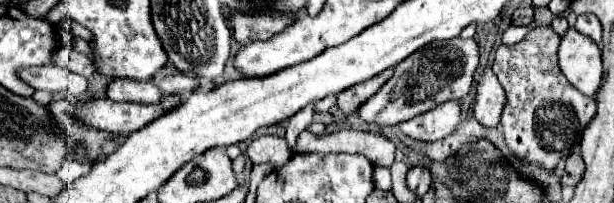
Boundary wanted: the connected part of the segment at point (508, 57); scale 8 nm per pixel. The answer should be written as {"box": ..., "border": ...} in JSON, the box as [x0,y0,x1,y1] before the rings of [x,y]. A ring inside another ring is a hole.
{"box":[493,27,597,169],"border":[[[537,27],[529,31],[525,39],[519,41],[517,45],[499,47],[495,53],[495,61],[493,61],[493,71],[497,79],[501,81],[505,95],[507,95],[507,101],[501,113],[501,129],[503,129],[505,141],[517,157],[541,163],[545,169],[555,169],[561,157],[567,157],[569,153],[577,149],[577,145],[581,143],[581,131],[585,129],[585,125],[593,119],[597,111],[595,99],[579,93],[559,71],[557,67],[559,41],[561,37],[551,27]]]}

